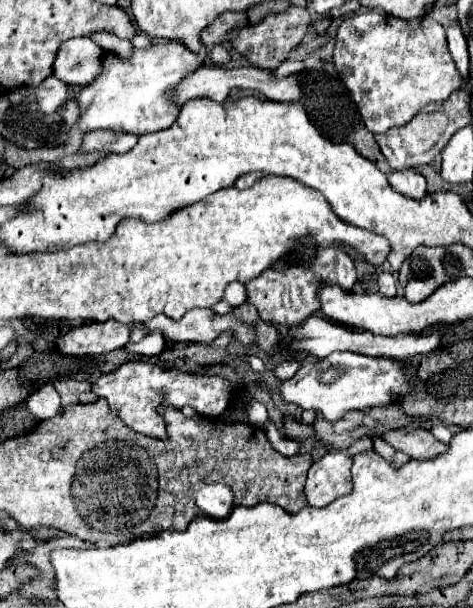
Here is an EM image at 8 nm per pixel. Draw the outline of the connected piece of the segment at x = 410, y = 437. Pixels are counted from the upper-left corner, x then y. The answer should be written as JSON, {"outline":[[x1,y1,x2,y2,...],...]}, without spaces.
{"outline":[[406,427,402,429,394,429,394,431,388,431,386,433,386,441,394,447,394,449,402,449,404,453,412,453,414,459,420,459,420,461,428,461,428,459,434,459,442,453,448,451,448,445,438,441,430,429,412,429,408,431]]}

